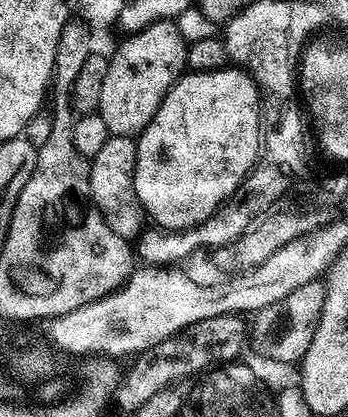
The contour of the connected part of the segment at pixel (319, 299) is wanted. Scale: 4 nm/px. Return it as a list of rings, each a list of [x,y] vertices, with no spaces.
[[[319,279],[293,290],[282,301],[258,310],[253,317],[254,324],[252,320],[252,332],[253,335],[254,332],[258,335],[258,344],[262,347],[263,354],[278,364],[297,365],[301,362],[308,346],[312,346],[322,311],[326,309],[326,298],[326,284]]]

